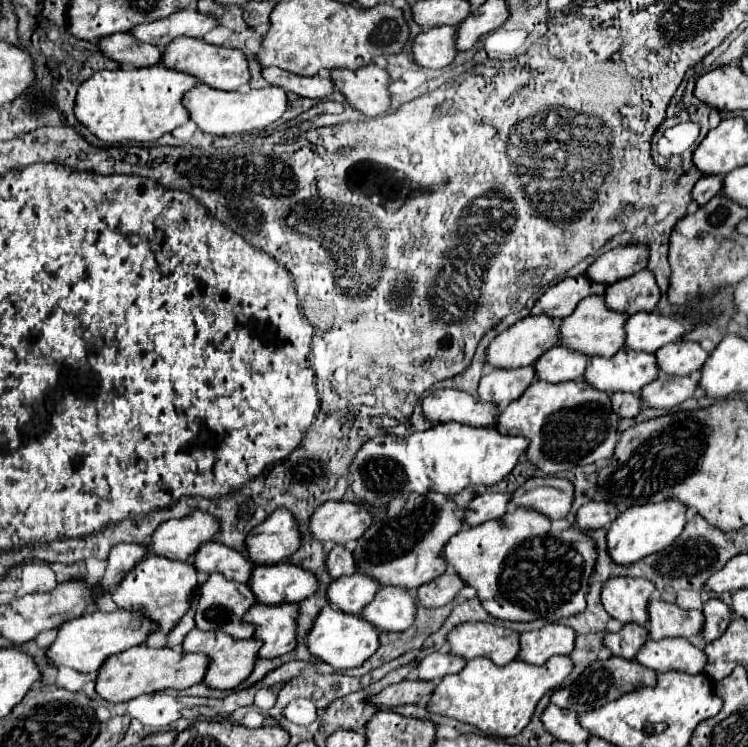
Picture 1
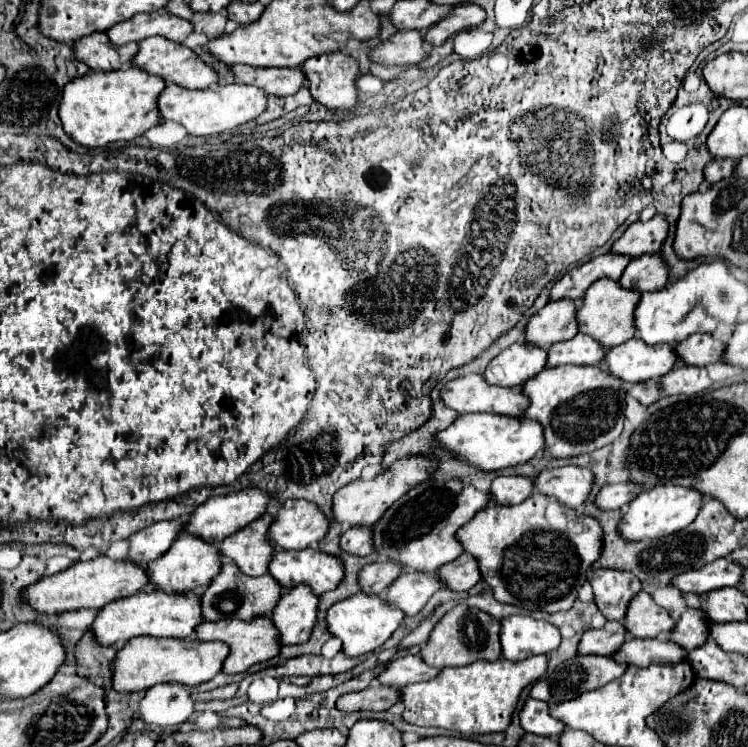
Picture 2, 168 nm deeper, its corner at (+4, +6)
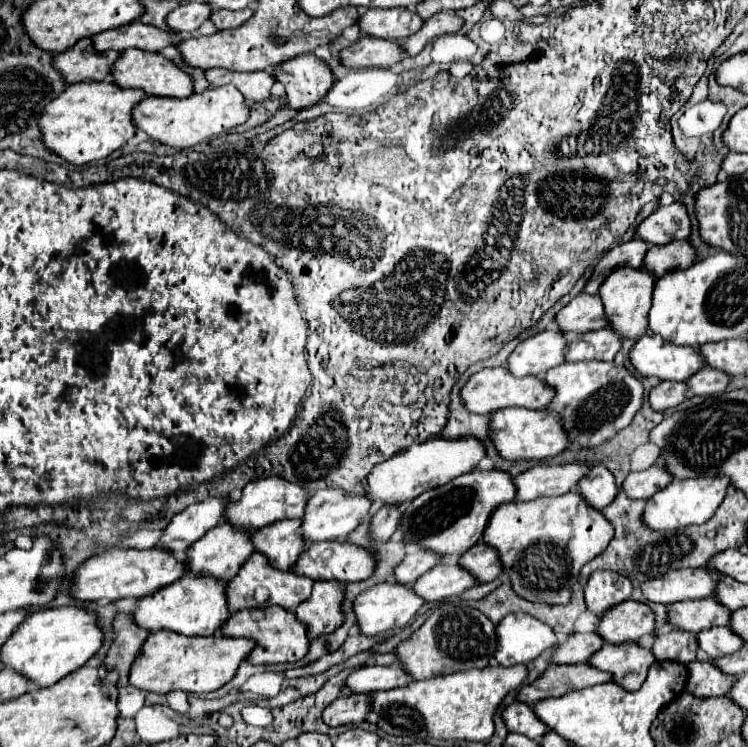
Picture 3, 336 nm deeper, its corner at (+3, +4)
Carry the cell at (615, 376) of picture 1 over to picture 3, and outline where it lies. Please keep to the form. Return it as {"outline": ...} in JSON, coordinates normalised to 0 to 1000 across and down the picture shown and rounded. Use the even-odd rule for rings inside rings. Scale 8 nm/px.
{"outline":[[[862,447],[860,452],[854,452],[849,458],[849,463],[841,471],[841,482],[844,482],[846,493],[862,506],[876,503],[881,509],[902,509],[902,511],[918,509],[924,501],[929,501],[934,493],[943,490],[943,485],[940,485],[932,466],[926,466],[926,463],[902,463],[897,458],[886,458],[886,452],[881,452],[881,450],[868,450],[868,447]]]}

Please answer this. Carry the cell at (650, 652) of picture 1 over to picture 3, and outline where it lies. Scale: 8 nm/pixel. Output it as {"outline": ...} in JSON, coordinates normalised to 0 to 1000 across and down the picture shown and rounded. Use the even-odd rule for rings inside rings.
{"outline":[[[809,859],[806,867],[795,873],[787,884],[795,894],[817,900],[820,913],[828,913],[828,918],[838,924],[852,924],[862,910],[868,892],[878,881],[868,867],[860,867],[852,859]]]}

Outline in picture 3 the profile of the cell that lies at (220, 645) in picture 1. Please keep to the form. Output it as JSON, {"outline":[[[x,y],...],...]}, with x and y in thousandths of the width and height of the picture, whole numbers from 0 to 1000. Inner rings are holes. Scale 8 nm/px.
{"outline":[[[378,814],[320,817],[295,838],[295,849],[309,851],[309,854],[341,857],[341,867],[330,876],[330,886],[336,886],[336,889],[394,886],[394,884],[402,884],[413,867],[408,838],[394,827],[392,819],[384,819]]]}

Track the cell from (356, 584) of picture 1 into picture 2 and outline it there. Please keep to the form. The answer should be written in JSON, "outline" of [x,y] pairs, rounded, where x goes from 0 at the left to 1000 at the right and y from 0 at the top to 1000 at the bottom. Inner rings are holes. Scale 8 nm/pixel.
{"outline":[[[511,750],[487,758],[481,766],[481,784],[489,795],[513,795],[516,787],[521,787],[524,776],[537,768],[537,760],[527,755],[527,750]]]}

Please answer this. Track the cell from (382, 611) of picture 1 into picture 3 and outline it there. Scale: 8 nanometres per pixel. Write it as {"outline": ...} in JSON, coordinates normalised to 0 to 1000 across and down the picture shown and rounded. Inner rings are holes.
{"outline":[[[598,747],[598,752],[587,752],[566,768],[549,787],[568,806],[587,806],[598,798],[616,795],[635,782],[638,776],[611,755],[611,747]]]}

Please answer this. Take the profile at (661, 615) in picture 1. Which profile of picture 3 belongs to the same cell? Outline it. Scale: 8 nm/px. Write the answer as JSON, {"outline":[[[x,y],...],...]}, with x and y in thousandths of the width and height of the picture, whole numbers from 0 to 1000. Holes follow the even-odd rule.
{"outline":[[[838,803],[838,806],[830,806],[828,811],[817,814],[811,822],[803,825],[798,846],[811,859],[854,859],[857,851],[876,846],[876,822],[865,809],[849,806],[849,803]]]}

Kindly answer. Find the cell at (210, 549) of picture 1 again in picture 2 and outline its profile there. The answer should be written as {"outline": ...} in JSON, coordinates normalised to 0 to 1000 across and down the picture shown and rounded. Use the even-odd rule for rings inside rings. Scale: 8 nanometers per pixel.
{"outline":[[[356,685],[348,696],[332,701],[294,728],[297,744],[313,750],[329,771],[350,771],[358,766],[361,744],[369,739],[358,720],[361,696],[366,696],[366,688]]]}

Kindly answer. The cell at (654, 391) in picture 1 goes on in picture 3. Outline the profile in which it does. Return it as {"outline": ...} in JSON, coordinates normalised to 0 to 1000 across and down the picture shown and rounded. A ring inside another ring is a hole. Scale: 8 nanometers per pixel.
{"outline":[[[943,490],[937,493],[932,501],[926,501],[924,506],[916,509],[918,519],[926,525],[926,527],[934,527],[934,530],[953,530],[953,527],[964,527],[969,522],[975,511],[975,503],[969,498],[961,498],[951,490]]]}

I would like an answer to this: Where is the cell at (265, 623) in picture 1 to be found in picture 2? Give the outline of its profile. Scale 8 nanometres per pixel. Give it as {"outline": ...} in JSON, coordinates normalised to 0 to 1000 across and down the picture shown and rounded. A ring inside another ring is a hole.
{"outline":[[[398,782],[377,795],[364,817],[364,833],[374,843],[377,862],[404,862],[414,854],[425,825],[425,798],[414,784]]]}

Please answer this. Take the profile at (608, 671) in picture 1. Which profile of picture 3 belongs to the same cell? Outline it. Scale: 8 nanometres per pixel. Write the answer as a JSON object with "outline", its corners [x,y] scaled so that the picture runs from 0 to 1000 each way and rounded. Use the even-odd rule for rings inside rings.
{"outline":[[[787,886],[782,889],[753,889],[753,892],[734,892],[729,897],[729,902],[723,908],[718,908],[713,916],[699,918],[691,937],[699,937],[702,942],[713,945],[721,937],[731,937],[731,934],[747,934],[758,926],[766,924],[777,924],[785,918],[795,918],[795,916],[809,916],[817,913],[817,902],[798,897],[795,892],[790,892]]]}

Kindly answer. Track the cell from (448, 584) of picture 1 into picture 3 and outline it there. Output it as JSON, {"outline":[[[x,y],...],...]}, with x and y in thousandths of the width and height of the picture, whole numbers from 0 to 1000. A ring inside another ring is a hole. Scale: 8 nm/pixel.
{"outline":[[[643,726],[635,728],[630,736],[624,736],[624,742],[614,747],[614,758],[619,758],[622,763],[630,763],[638,779],[656,779],[670,768],[667,747],[662,747],[662,736],[656,736],[654,731],[646,731]]]}

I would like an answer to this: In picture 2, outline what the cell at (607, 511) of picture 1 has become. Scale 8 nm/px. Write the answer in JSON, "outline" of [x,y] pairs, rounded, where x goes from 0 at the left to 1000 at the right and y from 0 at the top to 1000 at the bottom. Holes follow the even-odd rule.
{"outline":[[[832,645],[832,648],[813,648],[807,651],[799,664],[797,664],[797,675],[807,683],[826,683],[842,675],[842,669],[848,669],[850,661],[856,661],[861,653],[853,653],[853,648],[842,648],[842,645]]]}

